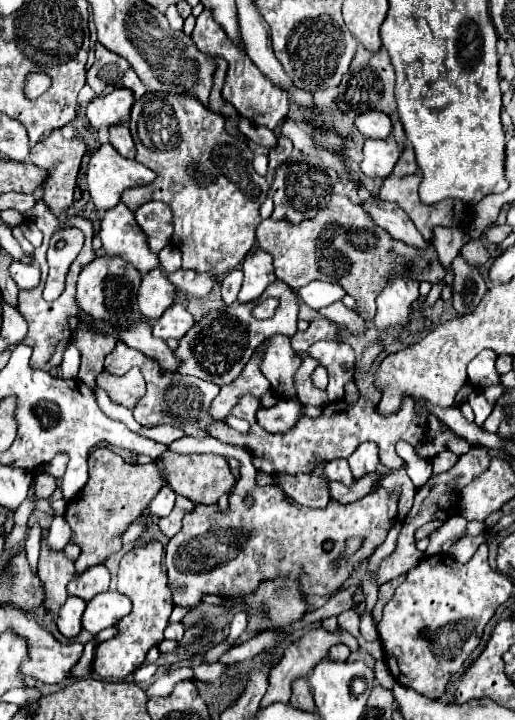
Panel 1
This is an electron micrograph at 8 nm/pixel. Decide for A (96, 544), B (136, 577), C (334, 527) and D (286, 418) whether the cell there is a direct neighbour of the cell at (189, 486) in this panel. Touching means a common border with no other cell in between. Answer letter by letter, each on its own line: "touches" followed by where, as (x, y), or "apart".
A: touches (164, 471)
B: apart
C: touches (197, 454)
D: apart

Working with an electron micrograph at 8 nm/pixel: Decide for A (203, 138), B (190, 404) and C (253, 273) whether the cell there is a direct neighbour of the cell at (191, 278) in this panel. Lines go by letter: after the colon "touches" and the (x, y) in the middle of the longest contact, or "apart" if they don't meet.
A: touches (201, 272)
B: apart
C: apart

